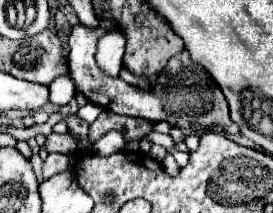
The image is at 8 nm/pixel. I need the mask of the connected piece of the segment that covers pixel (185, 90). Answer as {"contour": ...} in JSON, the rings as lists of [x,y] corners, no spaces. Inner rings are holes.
{"contour":[[[73,25],[71,33],[69,33],[69,73],[73,83],[79,87],[79,91],[95,105],[107,109],[111,103],[111,109],[117,109],[119,105],[123,105],[125,115],[129,117],[143,117],[149,121],[167,121],[173,127],[191,127],[193,131],[201,133],[201,131],[215,131],[215,133],[225,133],[225,135],[233,135],[239,133],[239,127],[231,121],[229,117],[229,107],[227,107],[227,99],[223,97],[223,93],[219,93],[219,87],[215,85],[215,81],[207,75],[207,71],[203,71],[203,67],[195,65],[189,59],[187,51],[177,53],[167,67],[161,71],[161,75],[157,77],[155,87],[151,87],[151,91],[139,91],[137,87],[125,83],[123,79],[111,79],[105,73],[101,73],[101,69],[95,65],[95,51],[97,51],[97,39],[103,35],[103,29],[89,29],[85,25]]]}

